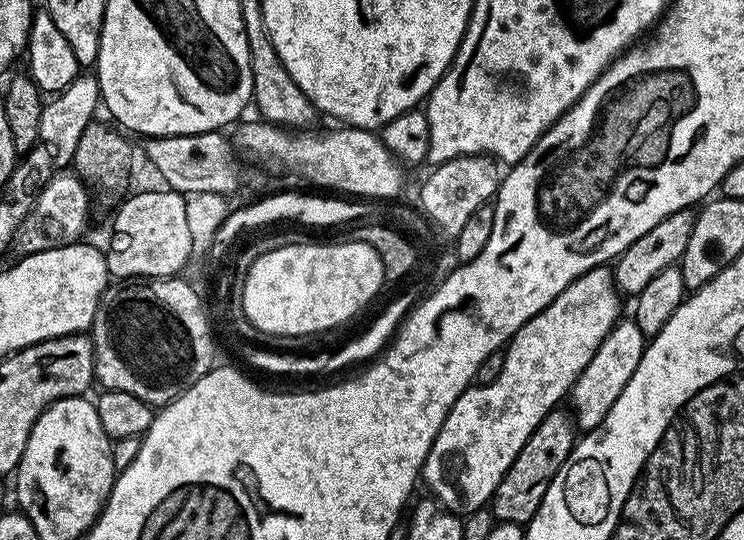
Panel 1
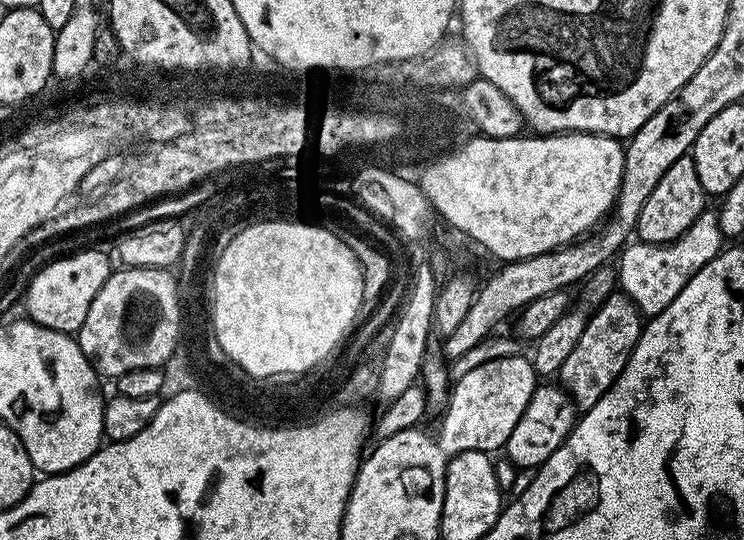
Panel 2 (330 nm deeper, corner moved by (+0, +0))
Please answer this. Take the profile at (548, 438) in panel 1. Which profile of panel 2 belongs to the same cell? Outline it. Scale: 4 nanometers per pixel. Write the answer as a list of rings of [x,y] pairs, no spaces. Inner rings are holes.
[[[619,290],[608,295],[588,317],[588,325],[586,330],[582,330],[582,338],[578,338],[574,350],[570,350],[570,358],[562,362],[558,373],[559,383],[572,397],[577,409],[593,408],[612,389],[612,384],[622,374],[640,333],[644,331],[644,326],[639,306]]]

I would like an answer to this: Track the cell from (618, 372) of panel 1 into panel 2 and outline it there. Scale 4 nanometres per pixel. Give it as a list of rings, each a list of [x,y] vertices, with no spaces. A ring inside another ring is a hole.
[[[705,210],[692,226],[676,241],[668,244],[632,242],[619,253],[618,288],[640,308],[645,317],[657,316],[690,282],[690,278],[706,262],[710,262],[725,247],[726,237],[720,229],[720,217],[715,211]]]

